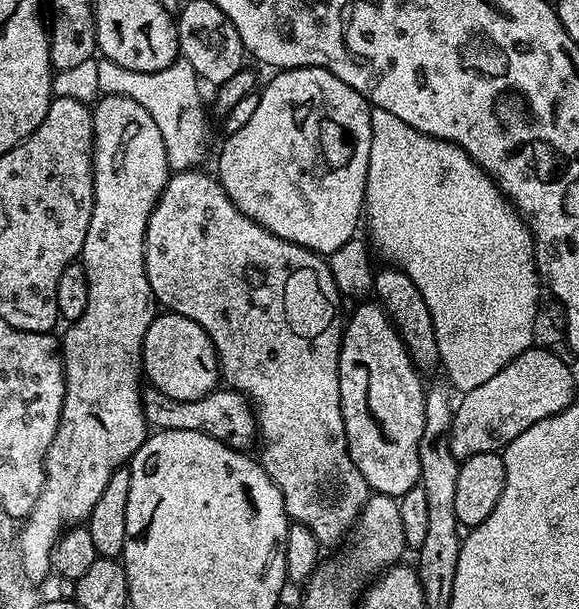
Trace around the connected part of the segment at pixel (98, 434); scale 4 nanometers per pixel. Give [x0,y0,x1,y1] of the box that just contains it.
[18,95,169,583]

